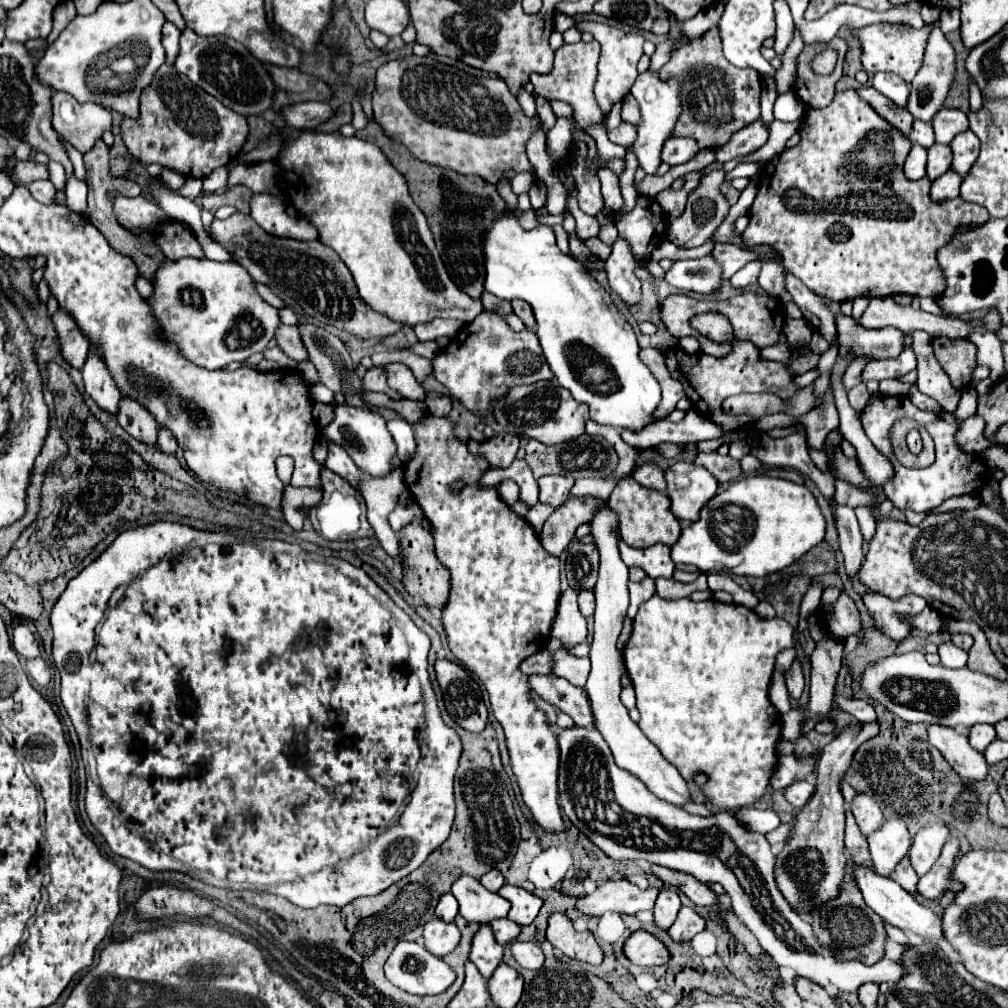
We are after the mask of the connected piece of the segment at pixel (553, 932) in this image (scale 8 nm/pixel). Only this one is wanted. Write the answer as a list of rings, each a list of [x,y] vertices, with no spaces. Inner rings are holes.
[[[553,913],[549,917],[547,941],[553,947],[559,947],[571,959],[585,961],[589,965],[601,965],[603,961],[603,951],[599,949],[593,933],[577,933],[571,919],[567,919],[563,913]]]

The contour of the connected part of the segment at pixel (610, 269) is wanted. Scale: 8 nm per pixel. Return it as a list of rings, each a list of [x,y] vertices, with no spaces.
[[[617,239],[609,259],[605,261],[605,271],[609,277],[609,287],[627,305],[637,305],[641,301],[641,281],[635,277],[637,261],[625,239]]]

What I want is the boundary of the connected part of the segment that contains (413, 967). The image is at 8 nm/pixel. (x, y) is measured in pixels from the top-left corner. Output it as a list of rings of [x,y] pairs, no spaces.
[[[401,941],[385,961],[385,977],[399,989],[413,995],[439,995],[455,981],[455,971],[441,957],[431,955],[423,945]]]

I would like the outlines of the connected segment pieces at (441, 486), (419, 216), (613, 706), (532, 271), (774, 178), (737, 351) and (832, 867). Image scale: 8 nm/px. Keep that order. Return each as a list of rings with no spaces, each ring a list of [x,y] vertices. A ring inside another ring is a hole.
[[[433,415],[425,417],[421,425],[417,425],[415,429],[415,441],[417,441],[417,453],[415,457],[405,465],[405,483],[407,483],[407,489],[409,493],[413,495],[413,499],[419,503],[419,507],[423,509],[427,521],[435,527],[435,553],[437,553],[437,559],[449,567],[451,571],[451,593],[449,593],[449,603],[447,607],[443,609],[443,627],[447,631],[447,639],[449,639],[449,649],[451,653],[469,669],[473,671],[485,685],[487,693],[489,693],[489,701],[491,701],[491,709],[493,709],[493,715],[495,719],[503,725],[503,731],[505,731],[505,737],[507,737],[507,749],[509,749],[509,755],[511,755],[511,767],[513,767],[513,773],[517,777],[517,783],[519,783],[519,789],[521,789],[521,795],[523,795],[523,803],[525,807],[529,809],[529,817],[531,821],[541,827],[543,831],[547,833],[563,833],[565,831],[565,823],[561,819],[561,811],[559,811],[559,803],[557,803],[557,767],[559,767],[559,747],[557,747],[557,739],[555,735],[551,733],[549,729],[549,723],[543,715],[543,711],[539,711],[535,707],[535,703],[529,699],[529,683],[527,683],[527,675],[523,675],[519,671],[519,663],[523,659],[527,659],[529,655],[541,651],[547,647],[549,643],[549,631],[551,631],[551,623],[553,623],[553,617],[555,617],[555,611],[557,611],[557,603],[559,603],[559,597],[561,597],[561,589],[559,589],[559,559],[549,555],[541,541],[539,541],[539,535],[535,535],[533,527],[523,519],[523,517],[517,517],[517,513],[513,513],[513,509],[503,503],[503,499],[499,497],[499,493],[495,491],[495,487],[491,489],[481,489],[479,487],[479,477],[489,469],[489,463],[485,459],[475,459],[467,445],[465,443],[459,443],[453,435],[453,423],[449,419],[437,419]],[[457,481],[463,481],[465,487],[461,491],[453,491],[451,489],[451,483],[457,483]]]
[[[305,131],[299,139],[285,143],[277,163],[283,171],[289,201],[317,227],[319,241],[339,253],[353,273],[359,295],[377,313],[383,313],[401,325],[415,327],[433,319],[459,319],[461,323],[471,323],[483,311],[481,301],[461,293],[449,277],[425,215],[409,197],[403,175],[389,163],[377,145],[357,137],[343,137],[341,133]]]
[[[605,503],[603,507],[599,507],[593,515],[593,519],[589,521],[591,527],[591,537],[593,543],[599,551],[599,579],[595,585],[595,635],[593,635],[593,643],[591,643],[591,673],[587,679],[587,693],[589,693],[589,701],[593,705],[593,715],[595,715],[595,727],[601,731],[603,739],[607,741],[607,745],[613,751],[615,763],[633,773],[635,777],[639,777],[645,787],[657,795],[659,799],[673,803],[677,807],[683,807],[687,803],[691,803],[691,793],[687,787],[687,781],[681,777],[681,773],[677,771],[677,767],[673,763],[669,763],[661,751],[645,737],[645,733],[639,729],[637,723],[631,721],[627,709],[623,707],[623,703],[619,701],[619,693],[621,693],[621,675],[625,673],[625,669],[621,669],[621,653],[617,649],[617,637],[621,633],[623,627],[623,619],[629,607],[629,567],[621,561],[619,555],[619,539],[617,539],[617,527],[619,527],[619,517],[617,513],[613,513],[613,509]]]
[[[507,211],[493,219],[493,225],[485,229],[483,253],[485,291],[499,299],[523,299],[533,307],[537,319],[535,333],[551,371],[561,387],[569,389],[577,401],[589,405],[591,419],[633,431],[651,423],[651,413],[661,401],[661,389],[649,369],[639,361],[637,337],[627,323],[627,317],[615,307],[611,295],[593,279],[593,275],[577,259],[565,255],[557,247],[555,233],[547,225],[525,231],[519,225],[517,215]],[[575,343],[589,345],[611,365],[619,381],[615,393],[601,395],[577,381],[575,369],[567,363],[567,345]]]
[[[849,89],[849,91],[835,93],[833,103],[827,105],[825,109],[809,109],[807,111],[805,125],[801,129],[801,141],[795,147],[785,149],[783,153],[775,155],[761,169],[761,173],[759,173],[759,191],[757,191],[755,201],[751,205],[751,211],[749,211],[751,221],[749,221],[747,229],[743,231],[743,241],[747,245],[759,245],[759,243],[771,245],[781,255],[781,259],[785,263],[785,269],[789,273],[799,277],[813,293],[821,293],[821,295],[825,295],[833,301],[839,301],[839,303],[847,301],[847,299],[853,301],[857,297],[867,297],[867,299],[891,297],[891,295],[921,295],[921,297],[933,297],[933,299],[939,297],[941,291],[945,289],[945,281],[943,281],[941,269],[939,269],[937,259],[935,259],[937,249],[943,247],[959,227],[963,227],[963,225],[983,225],[989,219],[989,213],[979,205],[963,201],[961,197],[957,197],[953,201],[945,201],[945,203],[933,203],[929,199],[931,181],[927,181],[927,179],[925,181],[909,181],[903,175],[903,163],[905,163],[905,157],[907,157],[909,149],[911,149],[909,139],[903,137],[891,125],[887,125],[887,121],[883,121],[873,109],[869,109],[869,105],[857,95],[857,91]]]
[[[737,341],[733,345],[731,355],[723,358],[713,357],[711,355],[687,355],[675,347],[667,349],[667,367],[673,377],[677,377],[681,383],[687,383],[693,391],[687,393],[691,403],[705,413],[713,423],[721,425],[725,431],[733,431],[739,427],[751,427],[755,421],[753,417],[727,417],[721,413],[721,403],[729,395],[737,393],[765,393],[765,391],[775,391],[779,397],[787,399],[791,397],[797,389],[789,387],[791,375],[787,373],[783,363],[775,361],[761,361],[759,351],[749,343],[749,341]]]
[[[859,723],[845,727],[823,751],[819,757],[819,771],[817,771],[817,785],[813,791],[811,801],[795,813],[793,829],[789,839],[785,841],[783,851],[777,855],[775,863],[775,881],[783,897],[793,905],[793,909],[803,917],[805,921],[811,921],[809,913],[811,909],[817,909],[817,905],[825,905],[827,901],[837,899],[841,881],[845,877],[847,867],[847,855],[843,845],[843,829],[845,829],[845,801],[841,795],[841,781],[853,761],[855,751],[861,743],[875,737],[879,733],[877,723]]]

